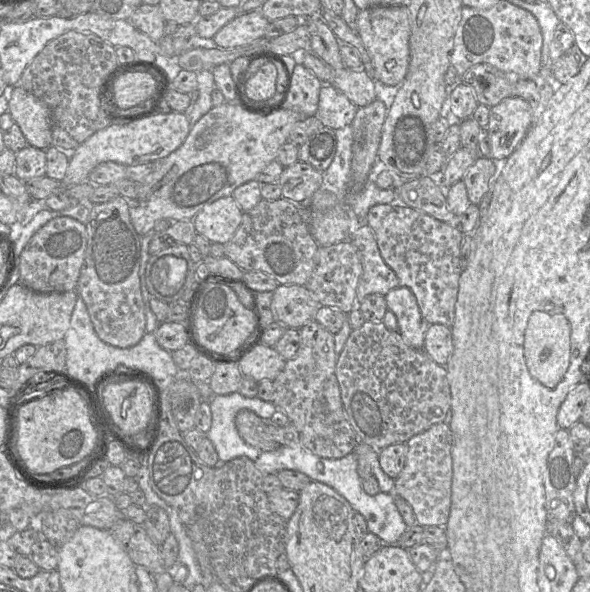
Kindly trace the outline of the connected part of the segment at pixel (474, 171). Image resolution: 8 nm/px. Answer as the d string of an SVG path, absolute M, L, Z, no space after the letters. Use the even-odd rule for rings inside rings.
M478 157L462 177L471 204L479 204L490 188L498 163L490 157Z

